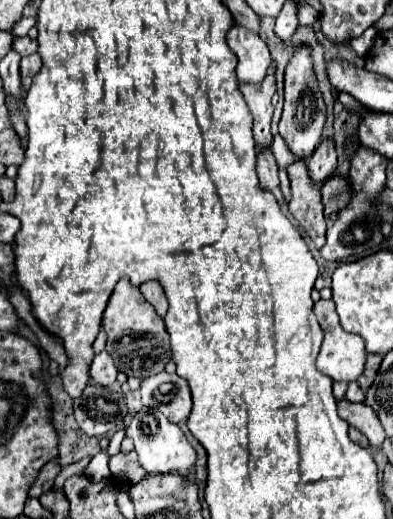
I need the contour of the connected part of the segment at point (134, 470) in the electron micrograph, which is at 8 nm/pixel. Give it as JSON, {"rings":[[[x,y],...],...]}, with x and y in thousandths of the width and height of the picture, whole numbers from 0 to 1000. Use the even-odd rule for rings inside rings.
{"rings":[[[344,869],[331,873],[305,871],[303,877],[288,877],[282,888],[277,888],[277,904],[290,919],[323,915],[333,931],[349,931],[354,923],[369,919],[369,904],[359,904]]]}

